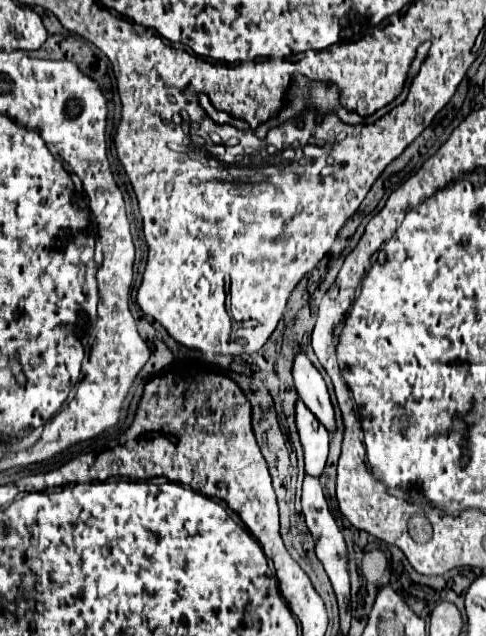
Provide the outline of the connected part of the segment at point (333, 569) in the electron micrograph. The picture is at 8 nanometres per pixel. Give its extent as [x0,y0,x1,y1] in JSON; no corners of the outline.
[303,474,349,598]

